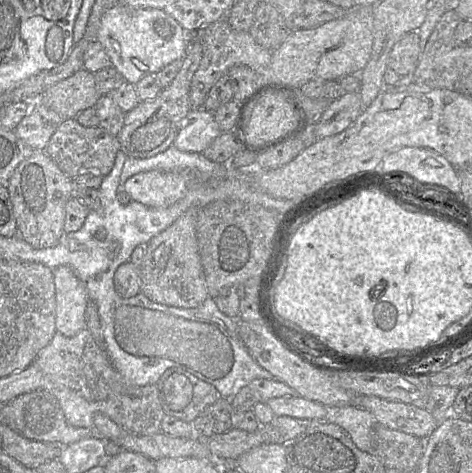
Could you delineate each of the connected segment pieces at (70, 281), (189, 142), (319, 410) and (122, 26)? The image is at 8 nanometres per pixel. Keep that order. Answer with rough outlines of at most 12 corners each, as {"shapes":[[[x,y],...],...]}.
{"shapes":[[[68,266],[53,269],[56,332],[86,328],[86,286]],[[192,109],[173,146],[202,153],[221,133],[214,113]],[[299,395],[266,401],[275,416],[327,420],[327,408]],[[121,2],[97,41],[131,84],[187,50],[185,29],[161,9]]]}

